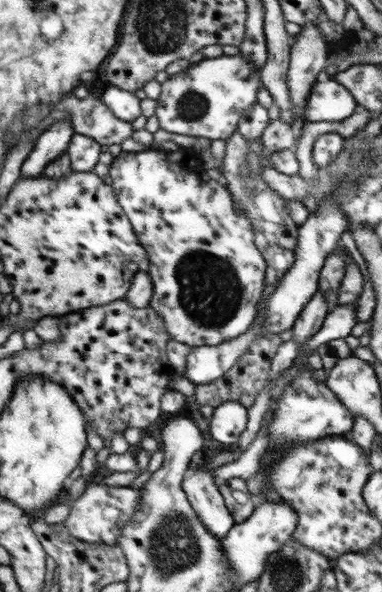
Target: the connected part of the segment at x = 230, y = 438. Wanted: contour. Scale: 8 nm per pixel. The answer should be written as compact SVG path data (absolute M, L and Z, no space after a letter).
M227 401L215 407L209 427L212 437L223 445L237 443L248 425L248 408L237 401Z

